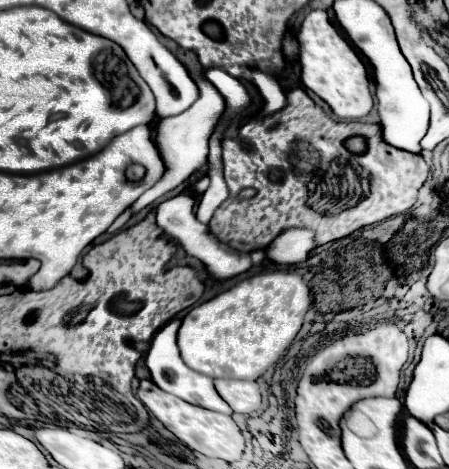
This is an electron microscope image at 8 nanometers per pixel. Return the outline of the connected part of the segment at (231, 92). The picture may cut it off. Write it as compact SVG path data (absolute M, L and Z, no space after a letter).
M212 67L206 71L208 81L220 91L220 95L224 95L226 105L228 105L228 113L238 113L244 107L248 107L250 97L248 91L244 89L244 85L238 79L232 79L224 69L220 67Z

